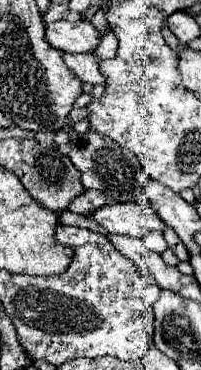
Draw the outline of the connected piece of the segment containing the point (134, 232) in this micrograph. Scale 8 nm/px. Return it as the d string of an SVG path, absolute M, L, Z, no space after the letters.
M137 202L105 204L103 208L89 212L87 218L101 224L107 232L121 236L145 236L151 230L165 228L151 206L143 206Z

